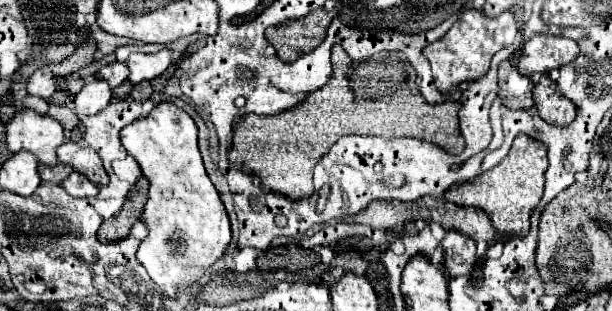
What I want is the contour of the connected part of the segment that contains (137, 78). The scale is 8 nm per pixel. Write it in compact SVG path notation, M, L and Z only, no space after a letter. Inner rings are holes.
M168 48L156 52L156 54L132 54L128 58L130 76L128 80L132 84L140 84L144 80L158 78L172 62L172 52Z

